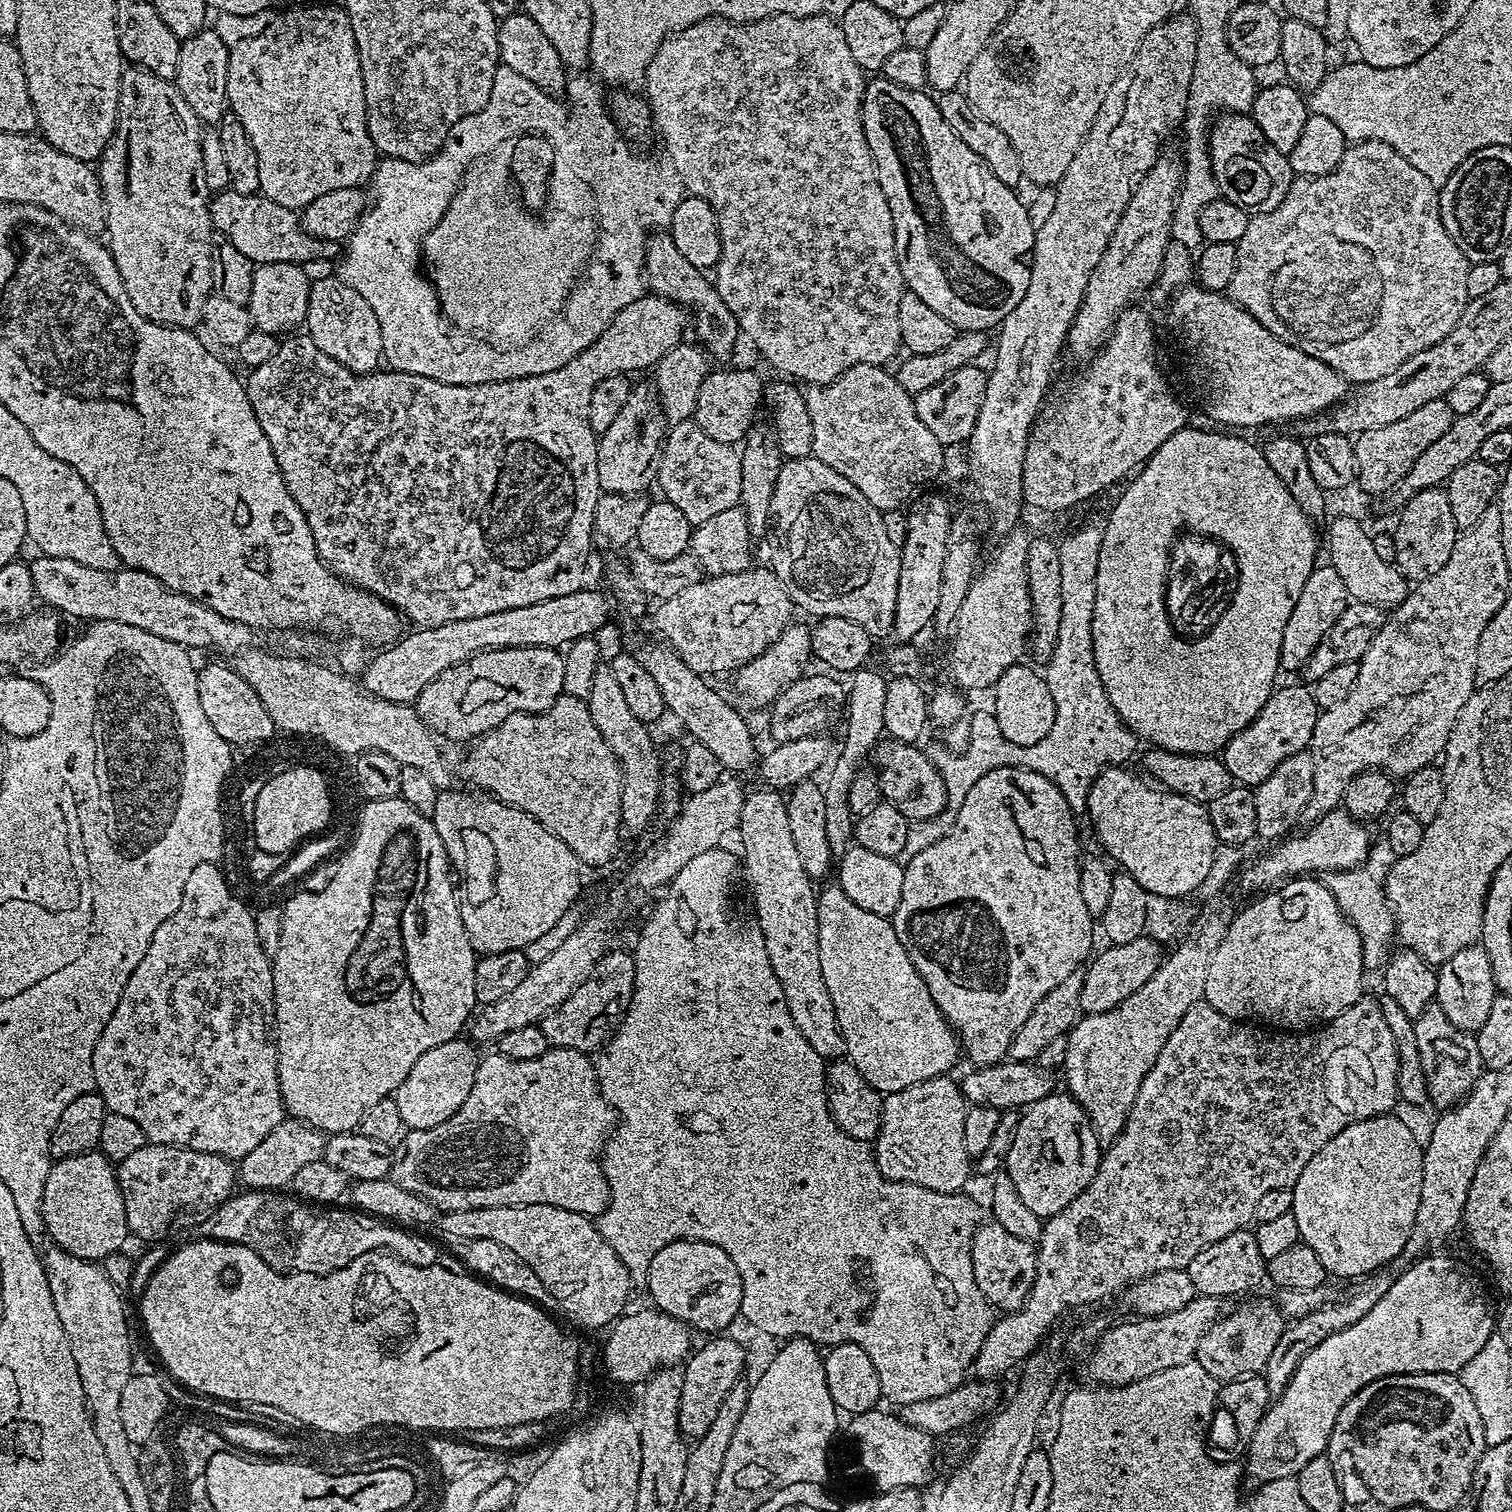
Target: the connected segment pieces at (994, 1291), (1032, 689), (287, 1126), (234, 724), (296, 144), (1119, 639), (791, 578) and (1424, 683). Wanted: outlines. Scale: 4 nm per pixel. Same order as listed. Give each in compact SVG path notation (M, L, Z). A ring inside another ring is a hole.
M984 1222L972 1239L972 1265L974 1282L978 1282L978 1290L982 1290L993 1309L1004 1314L1019 1312L1030 1294L1030 1286L1034 1284L1036 1244L1031 1240L1014 1238L1010 1230L1002 1230L1002 1226L994 1222Z
M1021 662L1010 666L992 687L994 706L993 721L999 732L1012 745L1028 746L1046 738L1057 714L1056 699L1047 679Z
M286 1118L266 1138L262 1138L262 1143L254 1146L250 1154L246 1154L244 1159L238 1164L238 1180L245 1189L273 1190L272 1188L287 1189L292 1183L294 1174L302 1170L302 1166L307 1166L310 1162L321 1159L324 1154L326 1143L325 1133L311 1128L309 1124L304 1124L300 1120Z
M208 664L197 671L198 678L198 702L202 702L202 714L206 714L210 726L218 730L227 744L239 746L239 744L263 745L272 735L277 735L276 723L266 714L266 706L262 706L262 698L254 694L250 682L236 673L235 667L224 664Z
M332 4L286 8L277 11L261 32L231 45L226 94L230 112L242 124L258 154L260 192L278 206L302 210L330 190L367 185L376 173L378 153L368 133L362 66L347 11Z
M1185 426L1181 428L1179 432L1175 432L1170 438L1166 438L1166 442L1162 442L1162 446L1158 446L1156 453L1123 485L1123 488L1125 487L1124 493L1117 498L1116 505L1113 506L1112 513L1108 516L1108 524L1105 523L1103 525L1104 537L1102 538L1102 550L1098 558L1098 578L1096 579L1092 633L1094 634L1094 666L1098 666L1098 678L1106 690L1106 698L1110 698L1110 706L1114 706L1118 718L1122 718L1122 722L1126 727L1141 741L1149 740L1147 743L1157 748L1165 748L1171 752L1181 752L1182 754L1194 754L1195 756L1210 756L1224 749L1226 742L1230 742L1230 738L1234 738L1234 734L1238 734L1238 730L1242 730L1250 722L1254 722L1258 710L1262 710L1262 706L1266 706L1266 702L1274 690L1274 685L1277 683L1277 681L1275 682L1276 672L1279 673L1281 671L1280 651L1282 650L1282 630L1286 630L1286 622L1290 619L1290 613L1294 610L1294 602L1298 602L1298 594L1302 594L1302 586L1306 586L1306 578L1310 578L1312 569L1317 567L1318 560L1316 560L1316 532L1312 529L1315 528L1313 521L1308 520L1306 514L1302 514L1302 510L1298 506L1298 502L1294 502L1290 490L1286 490L1286 486L1282 486L1282 481L1279 480L1278 474L1274 474L1274 470L1270 470L1270 462L1266 462L1263 451L1261 451L1257 445L1255 448L1250 441L1243 440L1243 438L1240 437L1243 435L1229 434L1224 430L1216 430L1220 432L1203 432L1200 428L1192 427L1193 426ZM1181 522L1192 523L1193 526L1205 528L1207 531L1213 531L1216 532L1217 535L1224 536L1226 540L1230 541L1232 548L1236 548L1236 552L1240 552L1240 565L1244 568L1244 584L1240 584L1240 596L1236 596L1236 604L1232 604L1232 612L1228 612L1228 616L1224 616L1224 624L1220 624L1220 628L1216 628L1216 632L1212 632L1212 636L1208 636L1208 640L1204 640L1204 644L1180 644L1180 640L1172 640L1171 632L1168 632L1168 624L1164 624L1164 619L1161 617L1162 609L1160 608L1160 582L1158 573L1164 569L1166 550L1170 550L1169 539L1171 537L1171 531L1175 531L1174 524Z
M803 456L797 460L785 459L782 470L778 470L778 482L774 482L774 498L770 498L770 536L772 532L772 561L770 567L776 573L778 579L784 583L784 589L790 594L793 605L804 612L809 612L812 618L833 616L834 618L846 618L850 622L858 622L862 630L866 630L873 638L880 638L892 632L895 607L898 597L898 576L901 549L890 542L886 529L882 526L882 513L867 501L866 495L858 490L849 478L844 478L838 471L826 466L818 457Z
M1493 502L1486 506L1486 514L1482 514L1482 518L1478 518L1478 522L1474 522L1474 526L1463 529L1457 535L1454 550L1450 550L1450 558L1447 560L1446 566L1442 566L1442 570L1438 570L1438 574L1430 574L1430 578L1419 581L1409 591L1403 602L1391 609L1390 615L1378 630L1378 634L1374 634L1366 654L1358 662L1358 678L1355 680L1350 694L1346 694L1346 698L1342 698L1342 702L1321 711L1318 722L1314 726L1314 734L1310 745L1312 761L1314 762L1314 790L1310 794L1310 802L1306 802L1302 817L1305 825L1311 826L1325 816L1327 812L1337 811L1341 807L1346 786L1350 786L1350 782L1359 772L1379 770L1388 773L1393 778L1403 778L1414 774L1414 770L1429 767L1435 761L1432 759L1435 756L1437 759L1443 753L1446 742L1450 738L1450 730L1454 730L1454 722L1458 718L1462 706L1466 706L1466 702L1471 698L1478 684L1476 679L1478 638L1482 634L1482 630L1486 630L1486 622L1490 622L1490 618L1494 618L1494 614L1498 614L1498 606L1502 606L1502 602L1509 599L1508 572L1510 572L1510 566L1506 562L1506 554L1502 546L1502 514L1500 513L1499 503Z

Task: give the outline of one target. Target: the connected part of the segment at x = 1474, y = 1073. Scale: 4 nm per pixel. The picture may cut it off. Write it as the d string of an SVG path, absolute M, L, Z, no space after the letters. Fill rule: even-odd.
M1435 1002L1428 1004L1426 1010L1422 1010L1422 1014L1414 1017L1412 1025L1414 1038L1418 1038L1418 1058L1422 1058L1422 1074L1426 1074L1426 1090L1431 1107L1436 1107L1436 1110L1452 1108L1464 1099L1484 1068L1482 1058L1478 1054L1476 1037L1471 1032L1458 1030L1458 1026L1454 1026L1454 1022L1450 1022L1450 1018L1442 1014L1439 1004Z

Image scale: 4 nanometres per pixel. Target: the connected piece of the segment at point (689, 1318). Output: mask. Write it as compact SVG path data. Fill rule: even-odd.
M675 1240L662 1246L650 1262L646 1291L659 1311L681 1320L689 1329L708 1332L704 1334L728 1330L746 1304L744 1277L738 1274L738 1266L730 1262L726 1250L701 1240Z

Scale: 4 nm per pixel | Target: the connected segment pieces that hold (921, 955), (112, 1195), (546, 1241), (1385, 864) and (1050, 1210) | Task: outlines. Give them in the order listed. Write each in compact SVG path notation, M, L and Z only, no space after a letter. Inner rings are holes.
M995 768L990 774L982 774L974 786L970 786L970 794L958 810L954 818L954 826L938 842L926 846L926 850L918 850L914 858L904 865L904 877L902 878L902 898L898 898L898 910L892 915L891 922L898 934L898 942L910 954L910 962L918 970L922 982L926 982L926 990L930 990L930 998L934 998L934 1006L940 1008L940 1013L946 1018L946 1022L956 1033L956 1039L960 1042L963 1055L973 1060L973 1065L998 1064L1008 1056L1008 1047L1018 1034L1022 1022L1030 1018L1030 1010L1063 982L1071 972L1077 971L1093 955L1092 948L1092 924L1094 918L1090 910L1082 902L1082 890L1078 887L1080 881L1080 861L1082 851L1076 841L1076 820L1070 802L1058 790L1050 778L1038 774L1034 770L1025 768Z
M99 1150L57 1159L42 1190L42 1218L45 1233L52 1235L51 1243L63 1252L93 1262L117 1255L130 1240L130 1233L113 1161Z
M523 1204L522 1206L490 1206L489 1208L471 1208L470 1210L462 1210L461 1212L445 1212L442 1216L442 1224L444 1220L444 1232L448 1236L453 1236L456 1242L463 1242L468 1239L489 1239L492 1242L498 1242L498 1245L504 1246L507 1250L512 1250L514 1254L530 1266L535 1274L541 1278L545 1286L548 1287L549 1293L555 1300L555 1307L561 1308L570 1319L576 1324L581 1324L584 1328L604 1328L607 1329L629 1307L628 1295L634 1291L634 1285L630 1274L626 1270L626 1266L622 1262L622 1258L618 1258L618 1254L614 1254L614 1246L610 1246L610 1242L606 1242L606 1238L602 1238L599 1227L589 1217L578 1214L574 1210L562 1210L562 1206L546 1206L545 1204Z
M1380 838L1377 839L1377 844L1375 841L1369 847L1368 857L1359 866L1356 868L1347 868L1344 872L1329 872L1326 876L1328 889L1334 894L1334 898L1342 910L1342 914L1360 931L1364 947L1368 950L1372 950L1372 948L1384 948L1388 943L1393 943L1394 940L1396 918L1392 914L1392 907L1388 905L1388 899L1384 893L1384 883L1388 877L1388 869L1394 866L1396 857L1394 850L1390 850L1390 842L1386 842L1383 838Z
M1058 1095L1031 1106L1032 1116L1023 1117L1022 1130L1014 1134L1006 1161L1006 1174L1014 1182L1014 1190L1041 1218L1058 1214L1058 1210L1084 1192L1102 1155L1102 1145L1080 1103L1071 1095Z

